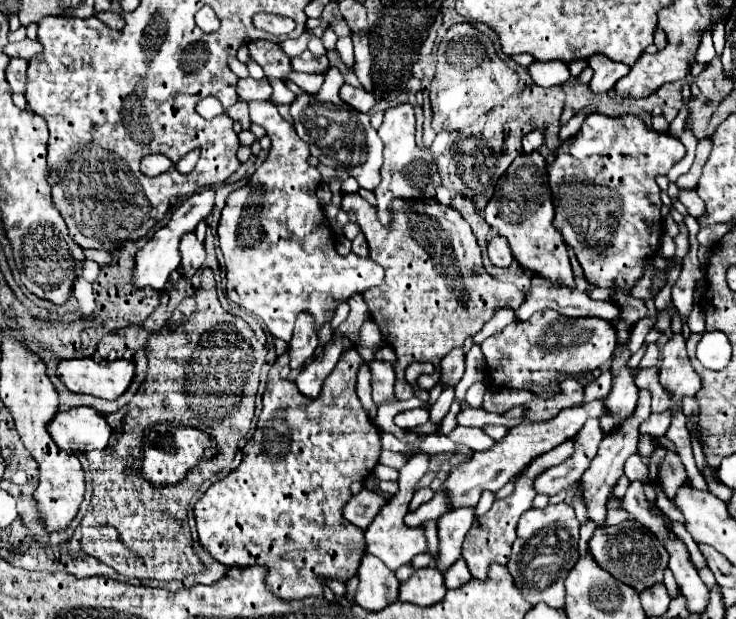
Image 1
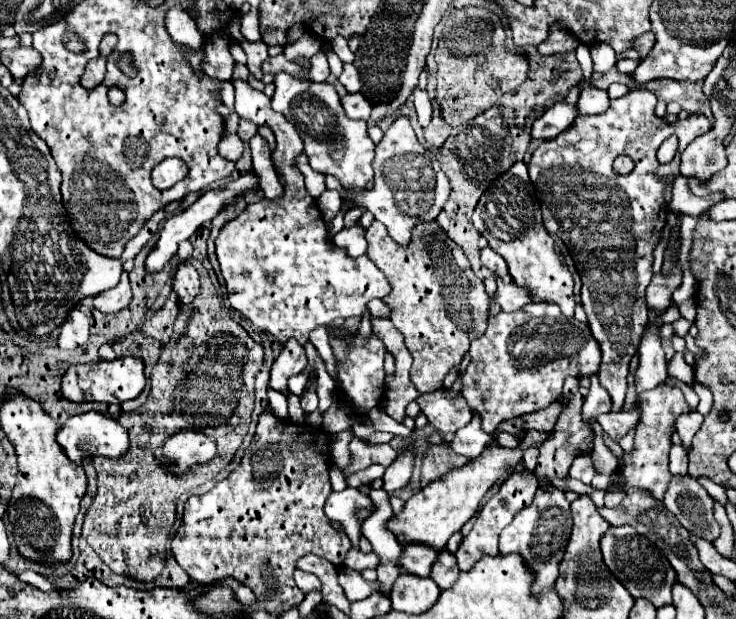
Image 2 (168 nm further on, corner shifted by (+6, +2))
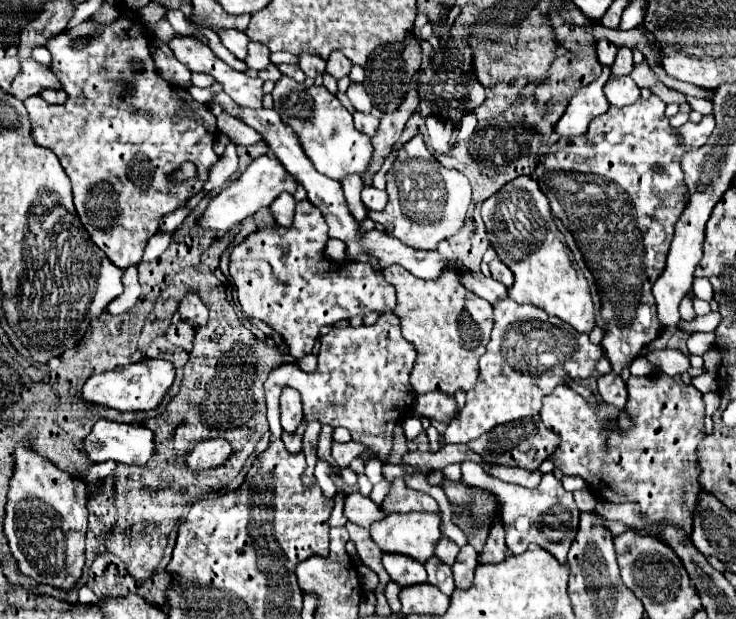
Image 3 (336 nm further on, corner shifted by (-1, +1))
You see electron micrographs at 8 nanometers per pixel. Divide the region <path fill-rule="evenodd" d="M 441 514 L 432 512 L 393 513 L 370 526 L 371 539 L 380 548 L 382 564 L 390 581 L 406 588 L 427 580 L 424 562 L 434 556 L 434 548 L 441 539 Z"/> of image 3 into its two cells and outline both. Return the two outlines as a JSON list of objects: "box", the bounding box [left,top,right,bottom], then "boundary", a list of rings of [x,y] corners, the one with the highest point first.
[{"box":[370,512,441,563],"boundary":[[[432,512],[393,513],[370,526],[371,539],[381,552],[409,556],[424,563],[434,556],[434,548],[441,539],[441,514]]]},{"box":[382,553,427,589],"boundary":[[[383,553],[382,564],[390,581],[395,582],[401,589],[426,583],[427,571],[424,563],[409,556]]]}]

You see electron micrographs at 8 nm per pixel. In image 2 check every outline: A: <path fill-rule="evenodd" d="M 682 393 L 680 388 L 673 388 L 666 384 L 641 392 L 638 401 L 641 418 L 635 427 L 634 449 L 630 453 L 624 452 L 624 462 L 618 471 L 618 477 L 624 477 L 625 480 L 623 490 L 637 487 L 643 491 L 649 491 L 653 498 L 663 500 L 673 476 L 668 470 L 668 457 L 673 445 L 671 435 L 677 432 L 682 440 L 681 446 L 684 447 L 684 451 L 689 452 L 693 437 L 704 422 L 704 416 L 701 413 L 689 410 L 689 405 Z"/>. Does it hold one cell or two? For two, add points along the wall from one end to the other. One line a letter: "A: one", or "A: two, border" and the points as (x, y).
A: two, border (688, 410), (681, 413), (675, 419), (675, 431)

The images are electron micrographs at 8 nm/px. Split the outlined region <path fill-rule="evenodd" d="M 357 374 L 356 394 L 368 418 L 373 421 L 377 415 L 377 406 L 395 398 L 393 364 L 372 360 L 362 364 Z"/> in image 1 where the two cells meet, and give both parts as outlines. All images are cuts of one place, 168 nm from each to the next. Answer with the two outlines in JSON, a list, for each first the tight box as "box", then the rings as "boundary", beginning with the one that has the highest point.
[{"box":[367,360,395,406],"boundary":[[[372,360],[367,362],[371,373],[371,394],[376,406],[382,402],[393,400],[395,374],[392,363]]]},{"box":[356,362,377,421],"boundary":[[[367,362],[361,365],[357,374],[356,394],[358,394],[362,408],[366,411],[366,414],[368,414],[368,418],[373,421],[377,415],[377,406],[371,394],[371,373]]]}]

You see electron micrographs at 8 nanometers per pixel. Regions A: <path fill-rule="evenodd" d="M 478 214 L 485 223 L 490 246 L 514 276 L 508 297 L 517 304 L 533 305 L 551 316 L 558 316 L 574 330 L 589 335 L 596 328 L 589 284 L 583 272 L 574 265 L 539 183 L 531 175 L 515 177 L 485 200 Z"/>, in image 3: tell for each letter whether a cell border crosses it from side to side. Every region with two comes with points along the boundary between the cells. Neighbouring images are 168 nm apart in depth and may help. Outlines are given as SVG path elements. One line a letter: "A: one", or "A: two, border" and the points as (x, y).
A: one

